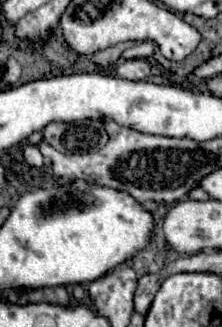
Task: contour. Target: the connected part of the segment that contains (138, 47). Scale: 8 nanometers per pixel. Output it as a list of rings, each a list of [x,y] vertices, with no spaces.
[[[148,41],[136,43],[134,47],[130,47],[130,49],[126,49],[126,51],[122,53],[122,59],[134,59],[134,57],[146,59],[146,57],[152,55],[152,51],[154,51],[154,45],[152,45],[152,43],[148,43]]]

